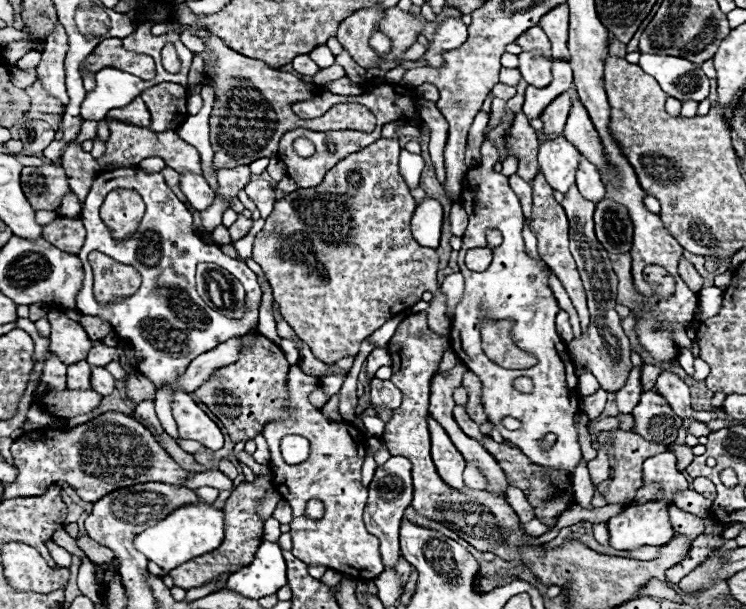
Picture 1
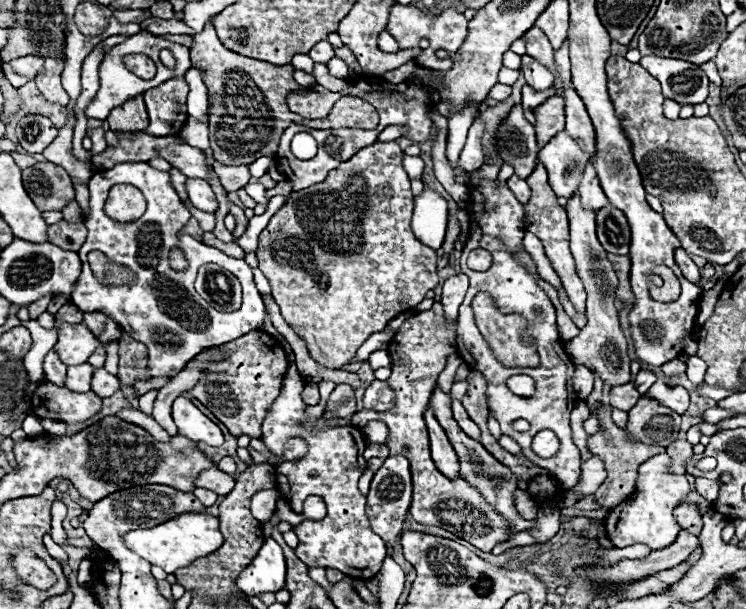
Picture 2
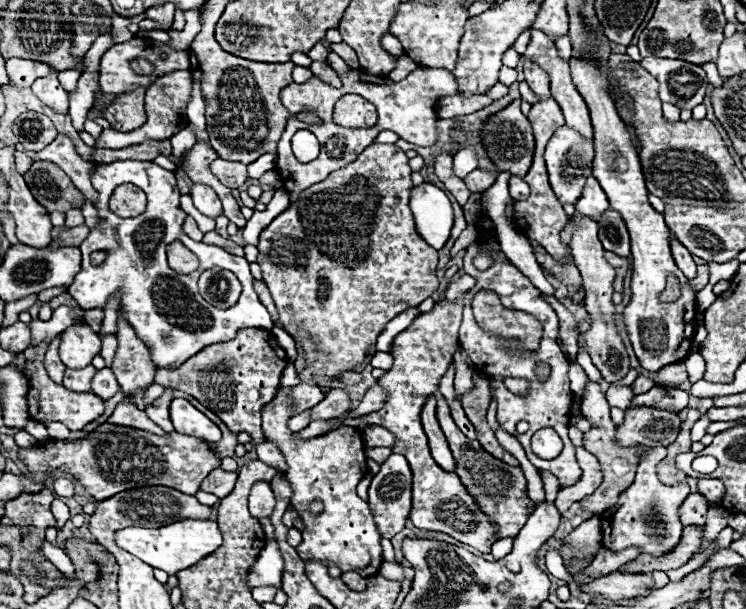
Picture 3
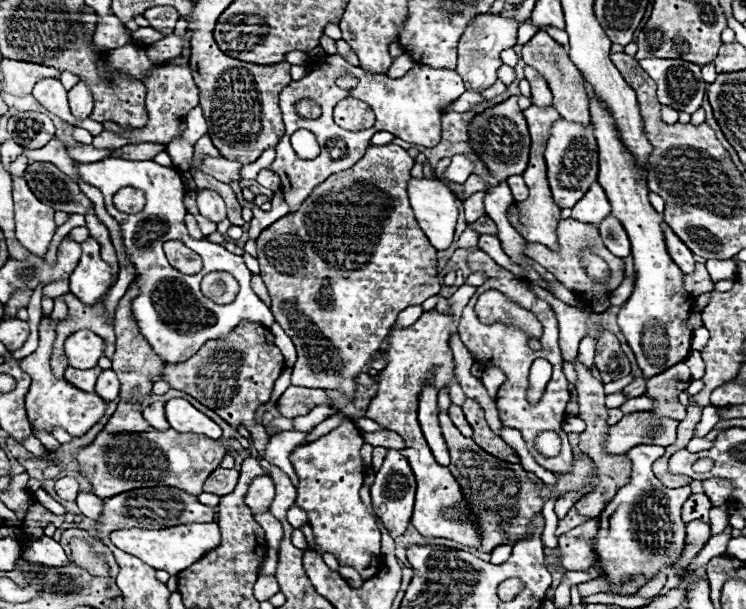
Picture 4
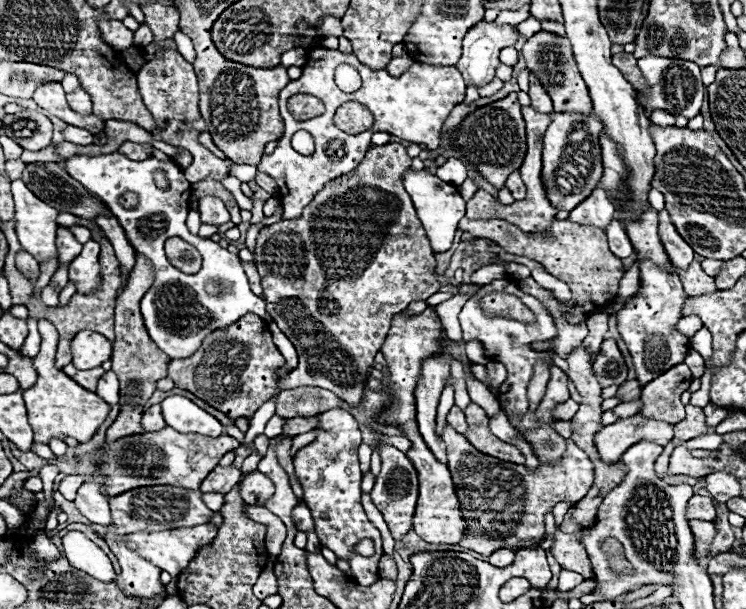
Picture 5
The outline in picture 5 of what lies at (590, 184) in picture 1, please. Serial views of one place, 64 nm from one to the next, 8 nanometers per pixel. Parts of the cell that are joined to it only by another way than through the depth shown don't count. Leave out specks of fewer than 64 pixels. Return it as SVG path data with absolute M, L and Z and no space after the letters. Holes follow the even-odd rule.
M596 188L578 208L574 208L568 216L570 222L574 224L586 224L586 226L596 226L606 230L610 220L614 218L614 204L606 198L606 192L602 188Z

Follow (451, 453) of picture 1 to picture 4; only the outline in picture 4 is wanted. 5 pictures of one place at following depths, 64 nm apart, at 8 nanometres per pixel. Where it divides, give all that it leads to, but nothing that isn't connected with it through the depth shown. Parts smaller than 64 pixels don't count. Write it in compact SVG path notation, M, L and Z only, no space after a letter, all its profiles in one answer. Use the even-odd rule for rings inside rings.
M432 384L424 386L420 392L420 400L418 400L418 420L424 432L424 438L428 440L428 446L434 454L434 458L442 464L448 466L450 464L450 456L446 450L446 442L442 438L440 432L440 424L438 424L438 388L434 388Z

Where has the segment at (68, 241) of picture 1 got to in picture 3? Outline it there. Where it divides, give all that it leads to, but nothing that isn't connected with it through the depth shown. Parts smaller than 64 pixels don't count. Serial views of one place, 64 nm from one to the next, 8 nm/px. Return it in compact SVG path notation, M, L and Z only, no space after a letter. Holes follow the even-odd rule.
M76 226L70 230L62 230L62 228L54 228L52 230L52 238L58 238L58 242L62 246L80 246L82 240L88 236L88 228L86 226Z

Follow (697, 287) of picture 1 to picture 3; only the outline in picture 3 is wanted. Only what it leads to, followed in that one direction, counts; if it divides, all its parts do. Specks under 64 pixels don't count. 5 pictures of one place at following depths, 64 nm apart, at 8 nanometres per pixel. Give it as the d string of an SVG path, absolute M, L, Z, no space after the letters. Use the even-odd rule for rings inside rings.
M672 234L672 240L670 240L670 248L672 248L672 256L676 260L676 266L688 276L688 278L694 278L696 276L696 264L692 260L692 254L674 238Z

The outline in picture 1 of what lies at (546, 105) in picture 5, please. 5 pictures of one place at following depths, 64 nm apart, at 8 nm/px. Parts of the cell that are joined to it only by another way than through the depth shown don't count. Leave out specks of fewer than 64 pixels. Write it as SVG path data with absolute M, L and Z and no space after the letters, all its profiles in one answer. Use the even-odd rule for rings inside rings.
M522 52L518 70L530 86L546 88L552 82L552 64L538 52Z

